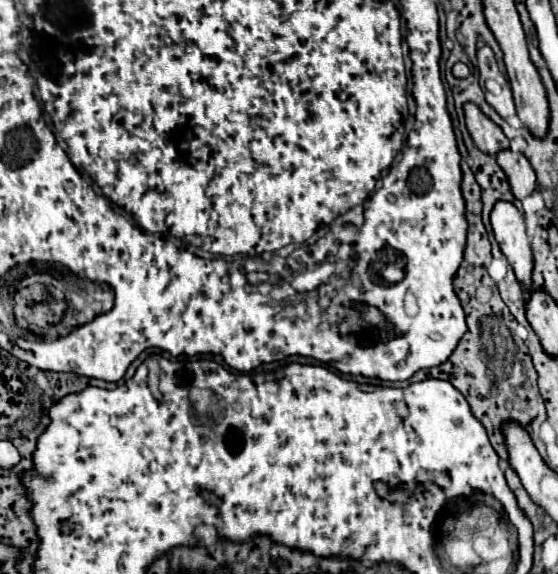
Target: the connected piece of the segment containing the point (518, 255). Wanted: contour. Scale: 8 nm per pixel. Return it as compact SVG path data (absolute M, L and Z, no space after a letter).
M498 200L490 212L490 224L500 250L514 268L516 278L522 282L524 292L532 290L530 270L532 270L532 250L530 238L526 234L524 214L506 200Z

